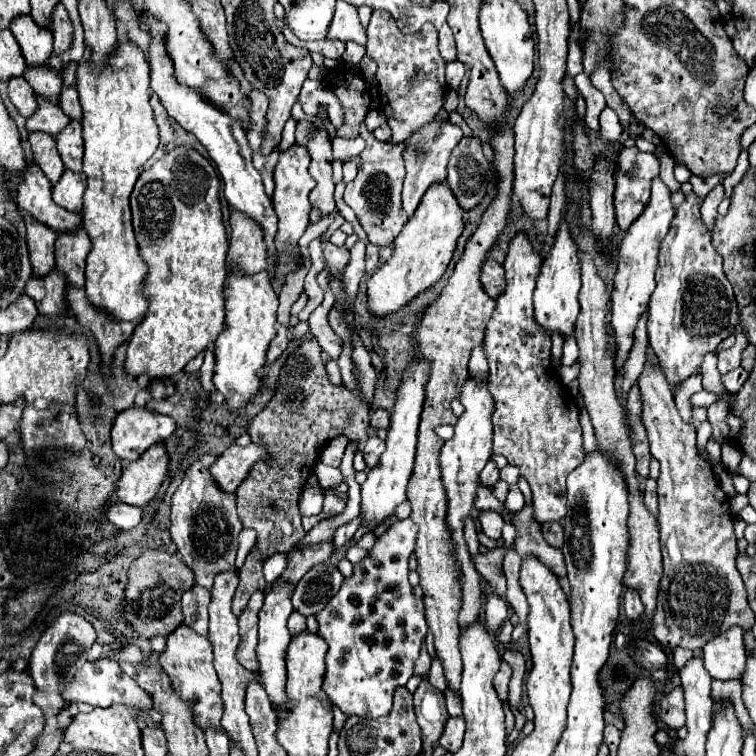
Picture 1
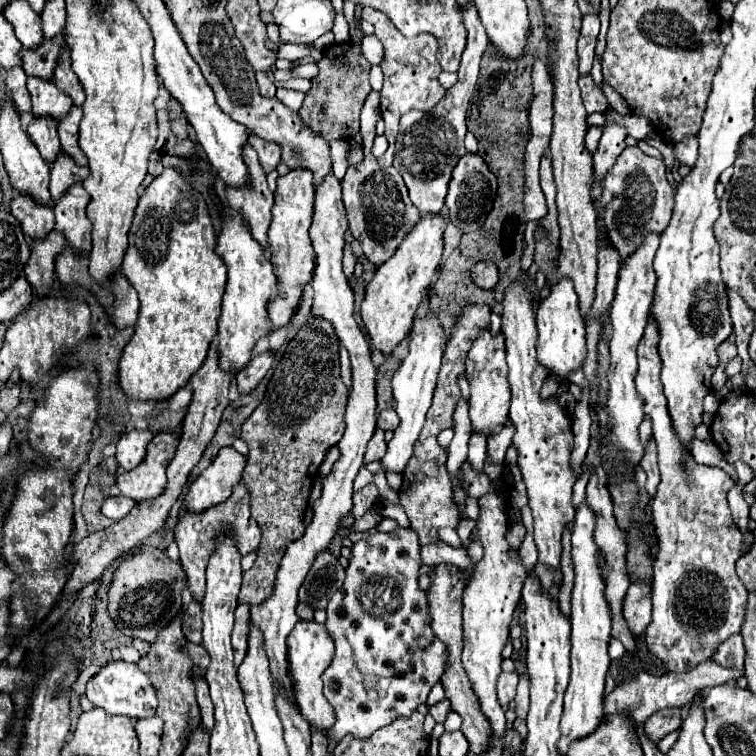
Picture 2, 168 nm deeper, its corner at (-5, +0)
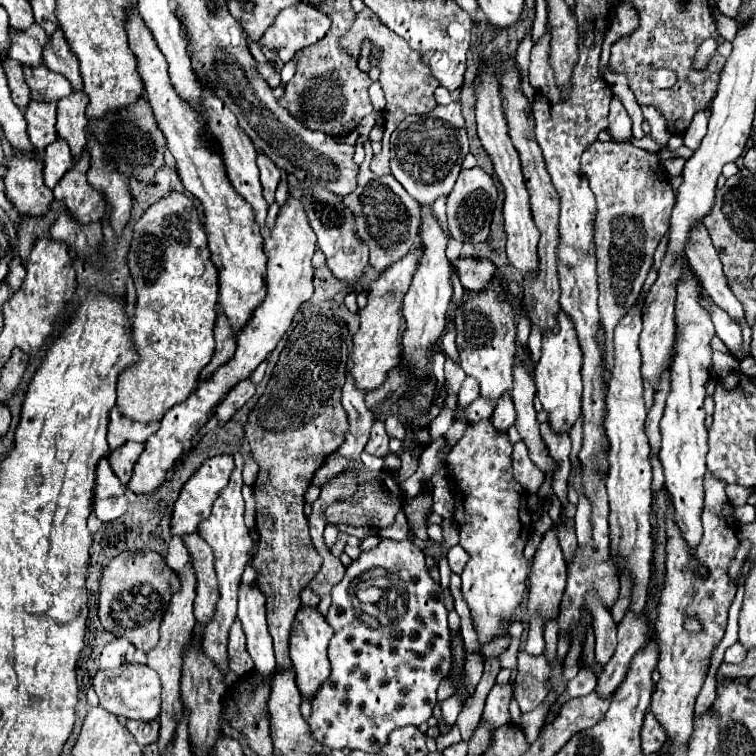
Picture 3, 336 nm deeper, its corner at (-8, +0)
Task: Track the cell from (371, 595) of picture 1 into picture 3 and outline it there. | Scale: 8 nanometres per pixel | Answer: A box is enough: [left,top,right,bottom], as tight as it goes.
[308,539,450,753]

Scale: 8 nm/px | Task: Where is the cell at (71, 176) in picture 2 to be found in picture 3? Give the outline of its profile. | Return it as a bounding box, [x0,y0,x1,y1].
[44,139,74,189]

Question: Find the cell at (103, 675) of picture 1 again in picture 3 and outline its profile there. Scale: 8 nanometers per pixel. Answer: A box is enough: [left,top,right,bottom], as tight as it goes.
[92,663,160,721]

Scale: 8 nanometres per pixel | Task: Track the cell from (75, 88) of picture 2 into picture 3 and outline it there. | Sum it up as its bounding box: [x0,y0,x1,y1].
[42,29,82,91]

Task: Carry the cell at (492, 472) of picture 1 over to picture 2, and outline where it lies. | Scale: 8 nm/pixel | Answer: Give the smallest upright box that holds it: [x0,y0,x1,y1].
[487,421,513,465]

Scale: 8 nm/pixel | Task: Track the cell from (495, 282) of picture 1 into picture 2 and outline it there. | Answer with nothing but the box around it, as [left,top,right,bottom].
[471,261,499,289]

